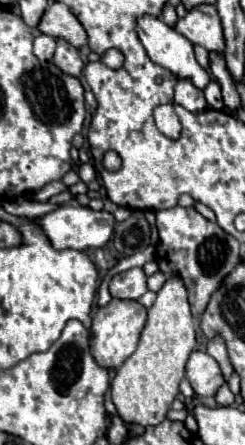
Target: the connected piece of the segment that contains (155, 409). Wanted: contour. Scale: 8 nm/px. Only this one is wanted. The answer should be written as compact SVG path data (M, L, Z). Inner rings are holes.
M170 276L158 290L156 302L148 308L148 318L140 334L136 352L116 370L110 384L112 402L124 422L156 426L166 418L172 400L178 396L178 384L184 378L184 366L196 348L196 322L190 312L188 292L180 276Z

